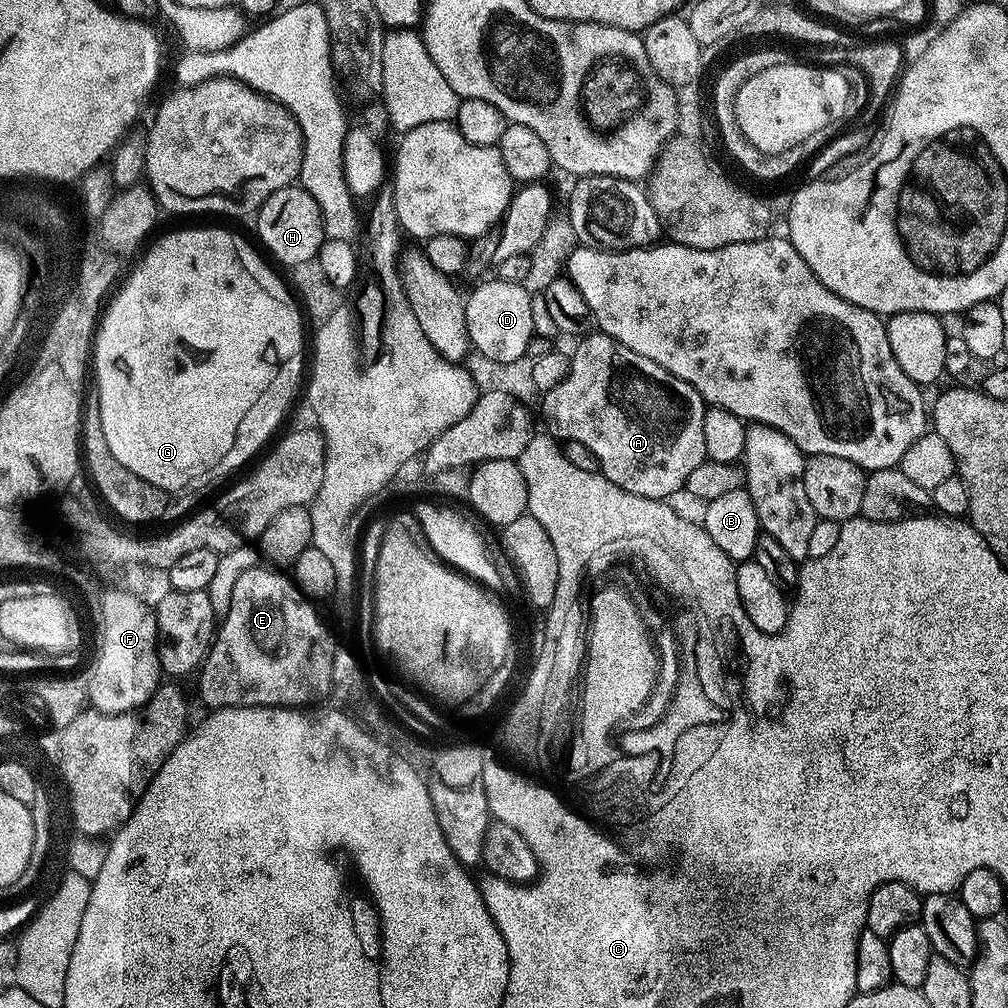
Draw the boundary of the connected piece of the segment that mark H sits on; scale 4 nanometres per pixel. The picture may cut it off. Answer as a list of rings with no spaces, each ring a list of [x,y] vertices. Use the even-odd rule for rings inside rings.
[[[289,186],[282,190],[274,190],[274,194],[270,194],[266,202],[262,202],[254,219],[256,219],[256,232],[264,243],[263,251],[277,265],[286,264],[289,269],[292,269],[300,262],[319,257],[320,248],[326,239],[324,223],[318,202],[314,202],[314,198],[305,188]]]

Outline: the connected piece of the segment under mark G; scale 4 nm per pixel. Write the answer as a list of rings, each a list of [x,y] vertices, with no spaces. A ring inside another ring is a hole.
[[[180,228],[177,232],[168,232],[149,246],[148,253],[140,260],[140,265],[129,274],[128,281],[113,298],[112,305],[108,304],[103,309],[102,319],[95,330],[94,390],[100,396],[100,417],[102,430],[106,434],[106,446],[110,446],[110,454],[114,454],[114,458],[118,458],[122,466],[132,470],[138,478],[153,483],[169,494],[179,493],[185,480],[191,479],[192,475],[199,475],[209,464],[216,463],[216,460],[224,455],[225,449],[228,449],[232,442],[233,429],[236,429],[237,421],[260,391],[263,391],[272,375],[275,375],[279,360],[287,359],[287,356],[295,352],[296,347],[305,343],[306,320],[302,315],[301,305],[276,304],[272,296],[264,296],[264,292],[284,292],[289,289],[289,285],[280,280],[279,274],[275,272],[277,269],[259,251],[257,252],[238,233],[231,232],[228,228]]]

